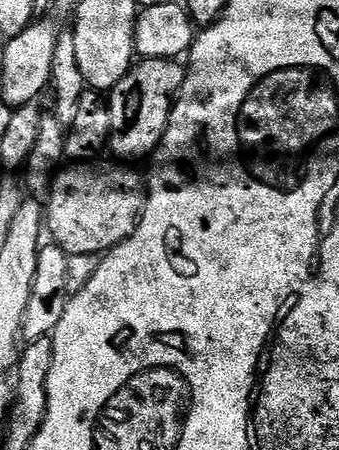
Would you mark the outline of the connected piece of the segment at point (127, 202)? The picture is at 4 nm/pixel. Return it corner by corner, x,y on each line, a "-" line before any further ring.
74,164
62,175
53,179
48,191
50,203
44,206
44,222
53,245
60,247
70,256
101,256
114,246
119,246
128,236
134,234
138,220
142,216
144,205
144,178
136,171
129,170
129,165
94,166
98,164

